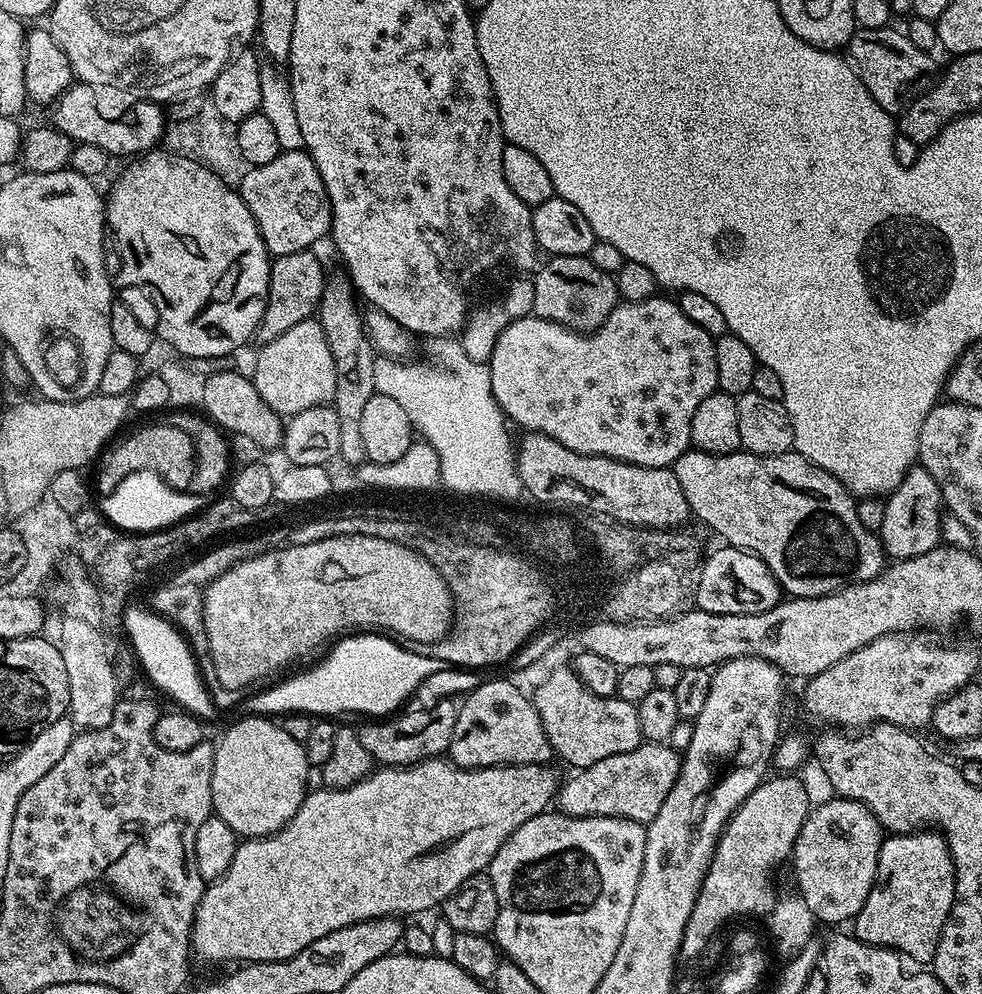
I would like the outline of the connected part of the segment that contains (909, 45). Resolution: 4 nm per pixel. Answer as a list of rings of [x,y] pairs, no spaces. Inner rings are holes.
[[[885,26],[882,28],[860,28],[852,35],[850,43],[846,45],[846,56],[852,67],[855,68],[860,76],[860,81],[866,86],[866,90],[874,98],[874,102],[878,102],[878,106],[882,106],[882,110],[886,110],[890,114],[899,114],[903,112],[912,100],[916,99],[921,92],[931,88],[934,83],[934,75],[932,76],[932,71],[935,70],[936,64],[932,61],[933,57],[929,55],[929,53],[918,50],[918,46],[914,46],[914,42],[910,42],[910,38],[903,31],[895,32],[895,30],[892,29],[892,26]]]

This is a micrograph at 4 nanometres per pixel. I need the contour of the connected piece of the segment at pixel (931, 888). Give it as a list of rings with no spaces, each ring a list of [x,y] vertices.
[[[917,830],[889,835],[878,854],[874,886],[855,918],[854,935],[863,944],[877,944],[880,948],[890,948],[893,952],[899,952],[901,957],[909,961],[912,959],[916,966],[931,965],[938,950],[944,923],[952,912],[955,897],[956,868],[952,864],[952,855],[948,852],[948,843],[944,841],[941,833],[935,830]]]

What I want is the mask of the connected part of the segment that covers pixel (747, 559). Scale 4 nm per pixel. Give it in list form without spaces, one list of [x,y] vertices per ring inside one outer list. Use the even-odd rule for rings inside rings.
[[[720,546],[717,552],[703,557],[694,577],[694,604],[710,614],[762,614],[782,599],[780,583],[762,558],[752,552],[731,546]]]

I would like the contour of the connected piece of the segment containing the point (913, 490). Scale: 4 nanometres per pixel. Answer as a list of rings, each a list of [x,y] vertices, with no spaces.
[[[919,466],[909,468],[902,482],[886,500],[886,514],[882,518],[882,530],[878,534],[885,557],[893,561],[909,560],[918,558],[918,554],[926,554],[941,547],[941,517],[942,501],[938,482],[930,478],[925,468]]]

